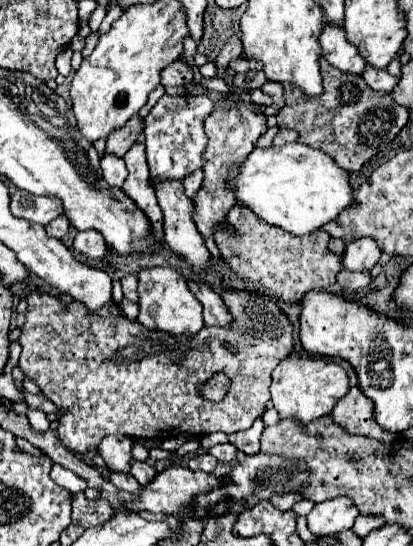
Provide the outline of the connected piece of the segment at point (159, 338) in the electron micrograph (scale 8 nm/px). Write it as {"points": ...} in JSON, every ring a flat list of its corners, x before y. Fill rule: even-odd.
{"points":[[31,291,27,295,27,303,29,303,29,309,27,309,27,315,25,315,25,325,21,327,21,357,19,357,19,367,21,371,37,383,37,387,43,391,43,395,53,401,57,407,65,407,67,413,61,417,59,421,59,439,61,443,73,451,73,453,79,453,79,455,87,455,87,453,97,453,97,447,101,443,103,437,107,435,125,435,125,437,135,437,135,439,147,439,147,441,155,441,155,443,161,443,165,439,171,439,171,437,177,437,181,433,189,433,189,435,205,435,205,433,213,433,213,431,223,431,223,433,237,433,237,431,245,431,253,425,255,419,259,419,263,413,265,413,265,405,269,403,269,385,271,385,271,373,273,369,291,353,293,349,293,327,289,323,289,319,285,317,285,313,277,307,277,303,261,297,259,293,249,293,249,291,225,291,223,293,223,301,225,305,229,307,229,311,233,313,235,321,231,323,231,327,203,327,197,335,167,335,167,333,157,333,157,331,147,331,141,323,137,321,129,321,129,319,123,319,119,315,113,315,113,309,109,309,109,315,99,315,99,317,93,317,89,315,89,311,85,309,83,303,79,301,63,301,59,299,57,295,49,295,45,291],[215,373,225,373,229,379,231,379,231,387,227,391,227,395,217,403,217,401,209,401,205,397,201,397,199,393,199,387,205,385,209,379,213,379]]}

